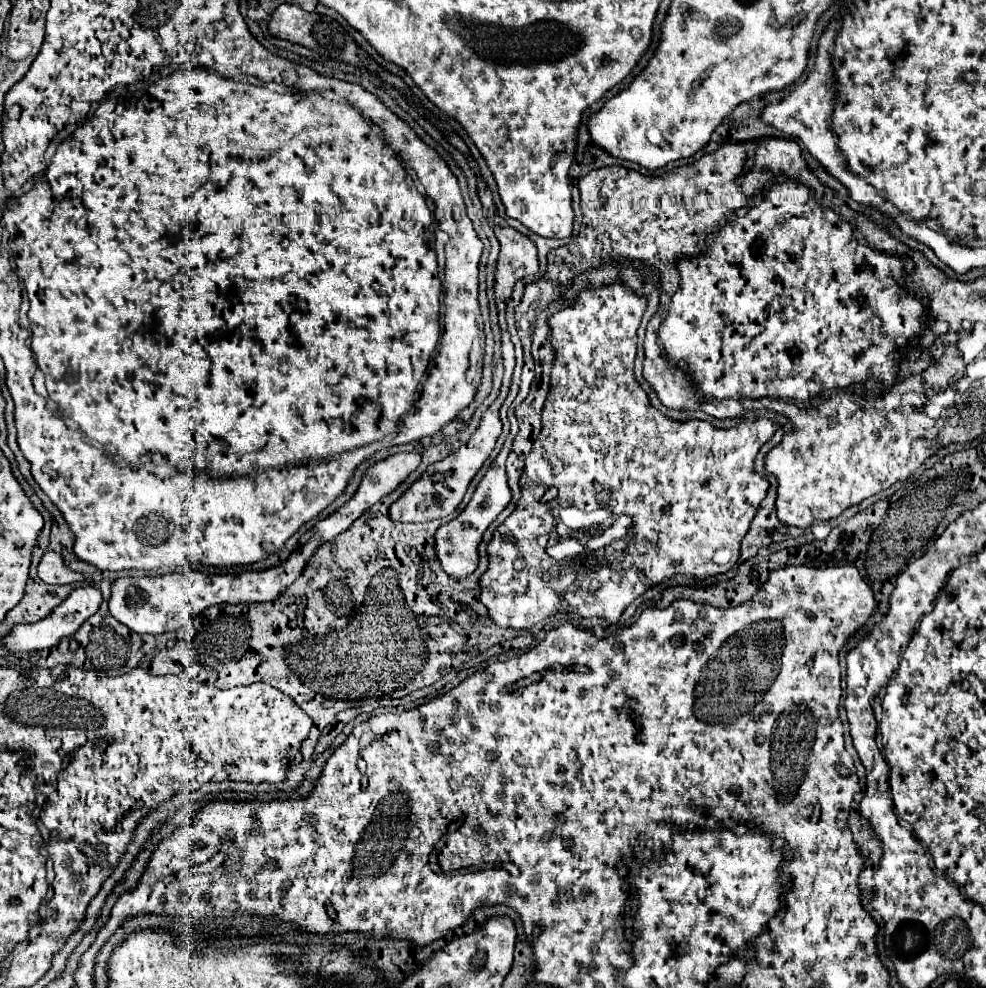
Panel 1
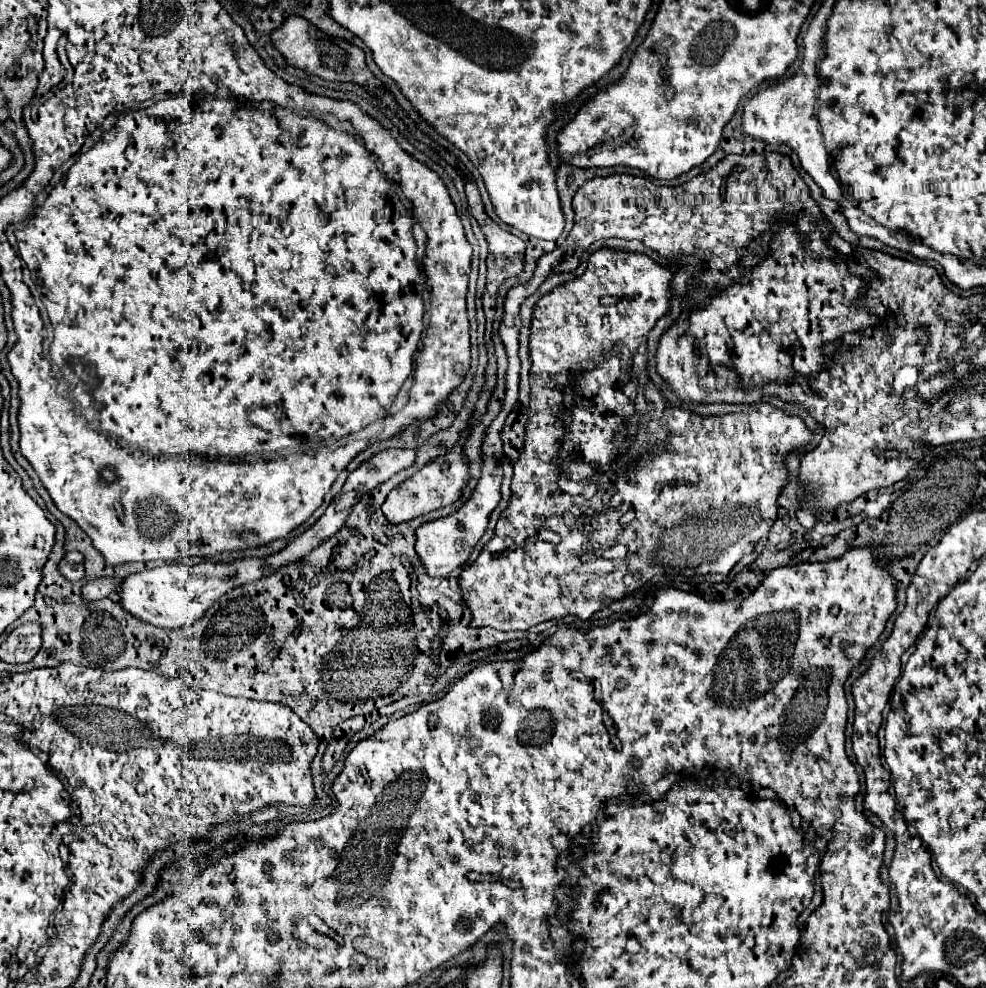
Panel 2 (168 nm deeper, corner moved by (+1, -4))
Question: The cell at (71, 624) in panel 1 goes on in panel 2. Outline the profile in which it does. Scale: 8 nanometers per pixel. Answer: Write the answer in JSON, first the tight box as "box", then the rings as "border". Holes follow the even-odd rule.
{"box":[81,579,121,603],"border":[[[95,579],[95,581],[89,581],[81,589],[83,603],[93,603],[93,601],[99,601],[99,599],[107,597],[111,591],[115,591],[119,587],[119,583],[121,583],[121,579]]]}

